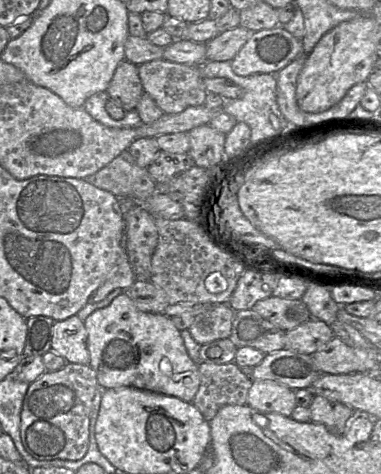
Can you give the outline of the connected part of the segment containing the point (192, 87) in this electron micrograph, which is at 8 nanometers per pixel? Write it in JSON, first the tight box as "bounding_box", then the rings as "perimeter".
{"bounding_box":[138,59,206,114],"perimeter":[[[164,59],[153,60],[138,66],[138,74],[144,89],[165,114],[177,114],[188,107],[205,104],[206,89],[199,65],[180,64]]]}

